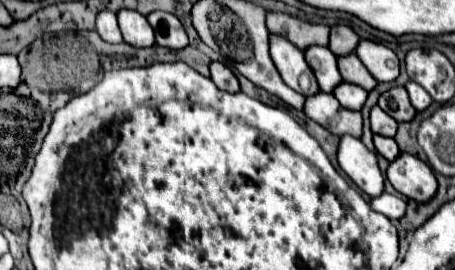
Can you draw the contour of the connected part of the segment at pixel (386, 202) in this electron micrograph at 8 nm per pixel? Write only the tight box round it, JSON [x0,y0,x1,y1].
[371,192,405,220]

